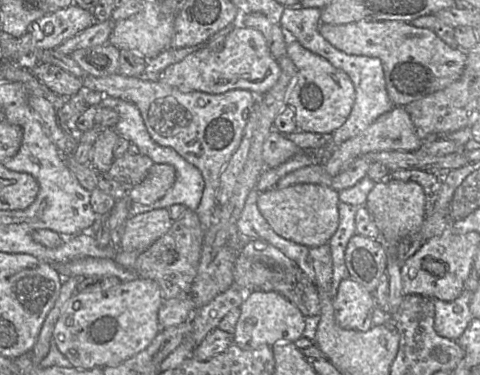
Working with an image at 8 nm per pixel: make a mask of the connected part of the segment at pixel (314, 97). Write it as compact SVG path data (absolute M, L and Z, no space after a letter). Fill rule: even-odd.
M290 39L286 44L287 56L297 68L297 81L287 96L287 105L295 110L298 130L310 133L332 134L347 120L355 100L354 85L349 76L325 58Z

